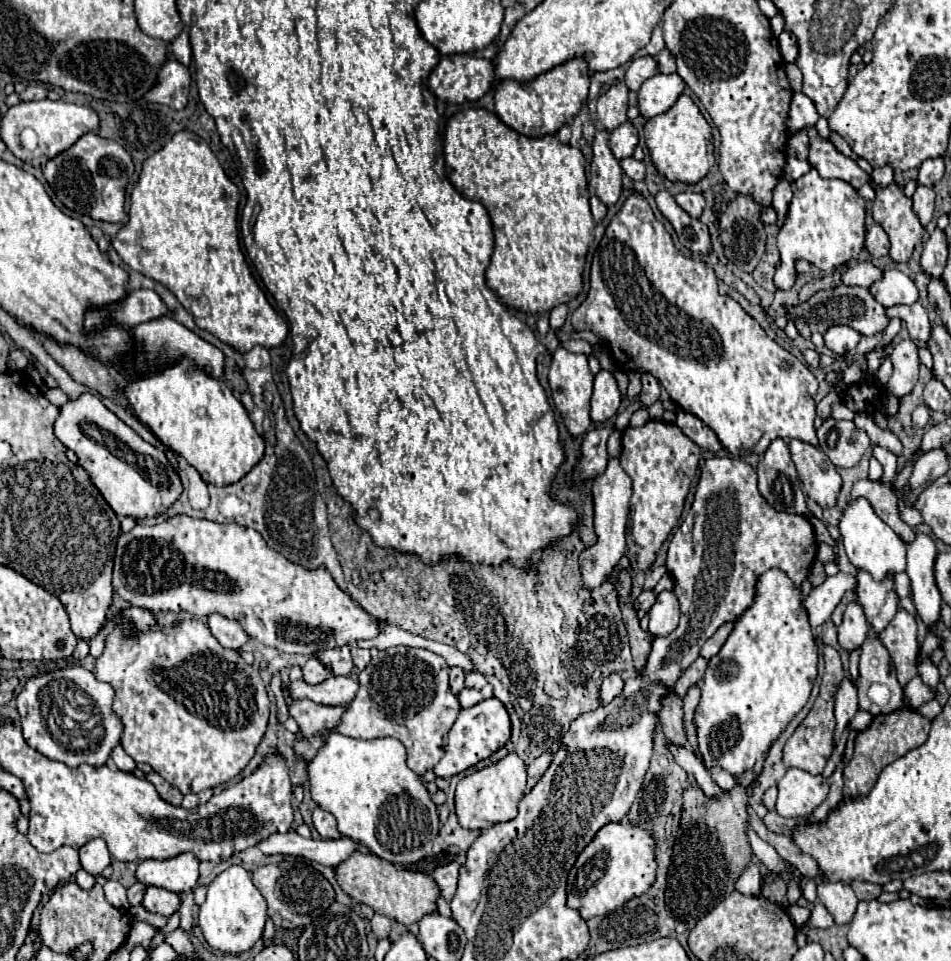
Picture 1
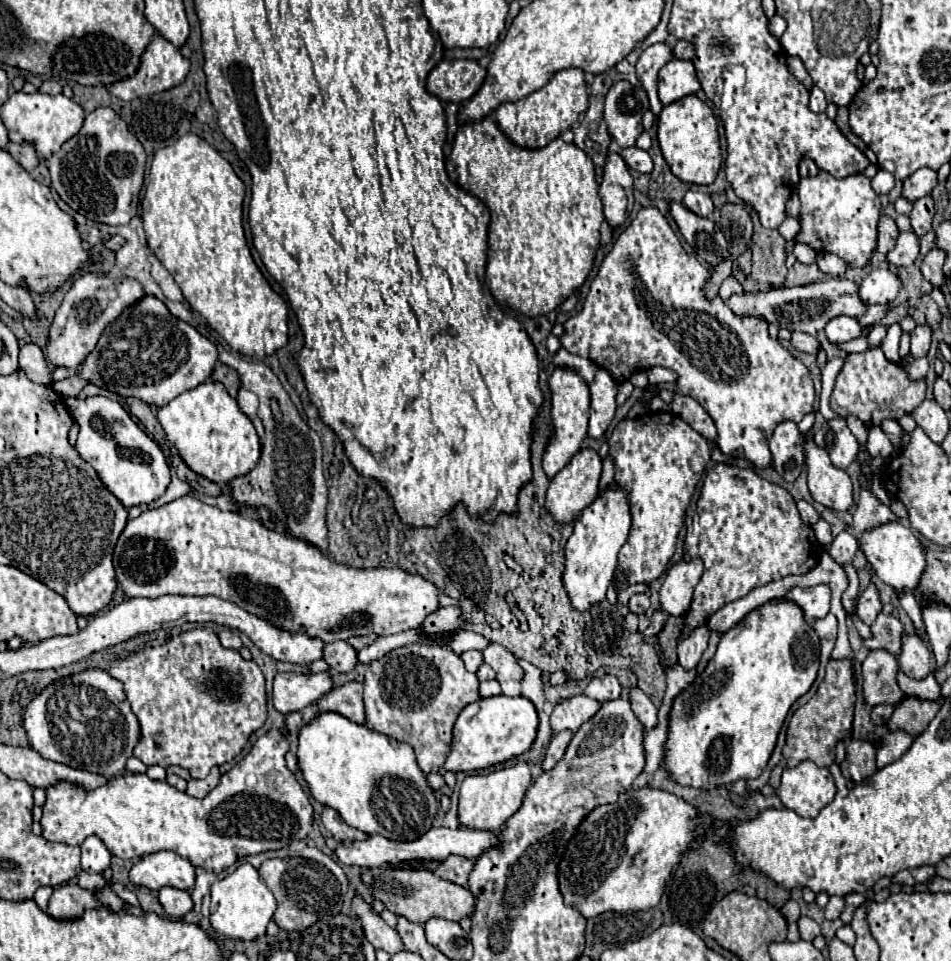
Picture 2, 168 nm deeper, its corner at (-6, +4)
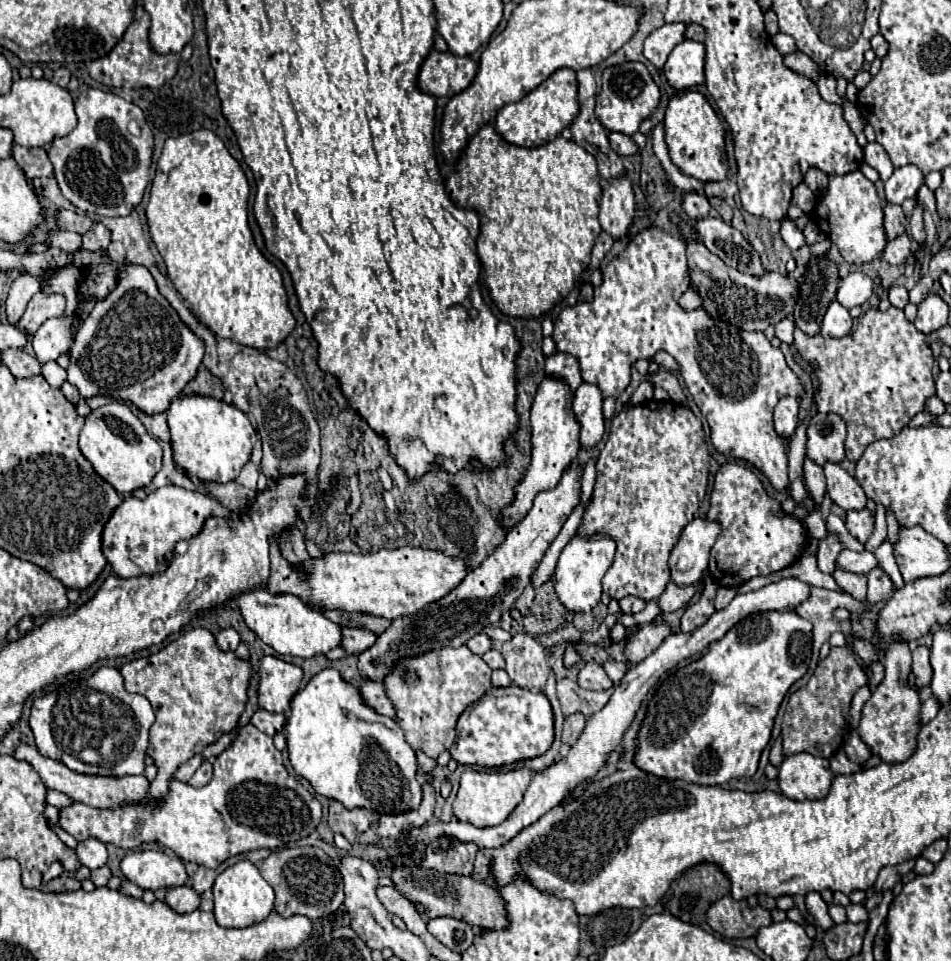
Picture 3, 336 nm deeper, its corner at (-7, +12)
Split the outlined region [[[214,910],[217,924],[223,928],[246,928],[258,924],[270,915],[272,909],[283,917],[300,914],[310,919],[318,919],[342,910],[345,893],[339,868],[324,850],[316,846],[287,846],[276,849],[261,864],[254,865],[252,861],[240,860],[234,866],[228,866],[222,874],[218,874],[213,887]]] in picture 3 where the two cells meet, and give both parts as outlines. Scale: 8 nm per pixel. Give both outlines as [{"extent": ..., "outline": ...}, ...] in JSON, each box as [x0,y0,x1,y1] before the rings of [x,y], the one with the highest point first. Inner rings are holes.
[{"extent":[258,846,345,919],"outline":[[[316,846],[276,849],[258,865],[259,872],[275,892],[274,910],[283,917],[300,914],[318,919],[342,910],[345,893],[339,868]]]},{"extent":[213,860,275,928],"outline":[[[240,860],[218,874],[213,887],[214,910],[217,924],[223,928],[246,928],[258,924],[270,915],[274,908],[275,892],[262,878],[259,867],[249,860]]]}]

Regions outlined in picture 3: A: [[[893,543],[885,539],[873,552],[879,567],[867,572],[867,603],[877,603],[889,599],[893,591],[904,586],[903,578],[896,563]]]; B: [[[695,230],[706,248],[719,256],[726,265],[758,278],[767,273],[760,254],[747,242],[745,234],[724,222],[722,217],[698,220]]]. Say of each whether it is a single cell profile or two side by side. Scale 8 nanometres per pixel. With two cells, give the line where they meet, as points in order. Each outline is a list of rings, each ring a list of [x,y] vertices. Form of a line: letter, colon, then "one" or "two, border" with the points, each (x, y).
A: two, border (878, 567), (889, 577), (895, 588)
B: one

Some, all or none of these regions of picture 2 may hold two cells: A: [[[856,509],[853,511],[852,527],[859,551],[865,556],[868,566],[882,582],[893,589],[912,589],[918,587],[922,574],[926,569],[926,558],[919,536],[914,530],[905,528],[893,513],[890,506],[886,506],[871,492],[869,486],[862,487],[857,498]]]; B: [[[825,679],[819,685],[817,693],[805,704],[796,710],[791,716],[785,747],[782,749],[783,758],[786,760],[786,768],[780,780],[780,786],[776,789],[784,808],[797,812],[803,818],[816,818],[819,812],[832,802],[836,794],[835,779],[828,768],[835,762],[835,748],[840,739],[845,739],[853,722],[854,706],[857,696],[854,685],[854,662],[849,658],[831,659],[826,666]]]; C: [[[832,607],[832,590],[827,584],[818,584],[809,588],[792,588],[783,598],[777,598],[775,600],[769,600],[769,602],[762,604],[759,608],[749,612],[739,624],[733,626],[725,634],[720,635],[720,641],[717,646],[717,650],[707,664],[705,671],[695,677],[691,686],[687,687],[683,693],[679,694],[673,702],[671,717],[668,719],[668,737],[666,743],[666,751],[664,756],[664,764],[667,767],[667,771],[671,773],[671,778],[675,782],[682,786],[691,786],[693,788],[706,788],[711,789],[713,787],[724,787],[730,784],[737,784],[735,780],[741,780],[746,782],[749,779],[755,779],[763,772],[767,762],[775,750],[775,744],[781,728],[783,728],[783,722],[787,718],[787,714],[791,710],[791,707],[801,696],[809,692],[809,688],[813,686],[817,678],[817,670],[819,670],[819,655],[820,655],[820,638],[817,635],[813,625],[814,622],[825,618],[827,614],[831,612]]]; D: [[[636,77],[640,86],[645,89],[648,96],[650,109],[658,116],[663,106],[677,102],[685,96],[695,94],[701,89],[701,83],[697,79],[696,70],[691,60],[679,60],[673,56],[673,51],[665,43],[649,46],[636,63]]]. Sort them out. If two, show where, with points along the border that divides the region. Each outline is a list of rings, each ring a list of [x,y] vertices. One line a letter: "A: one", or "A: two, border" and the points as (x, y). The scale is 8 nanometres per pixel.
A: two, border (895, 521), (887, 521), (861, 532), (854, 532)
B: two, border (787, 767), (794, 766), (804, 759), (809, 759), (827, 769)
C: two, border (784, 597), (794, 601), (800, 607), (804, 618), (812, 626)
D: two, border (674, 57), (657, 73), (657, 96), (663, 105)

